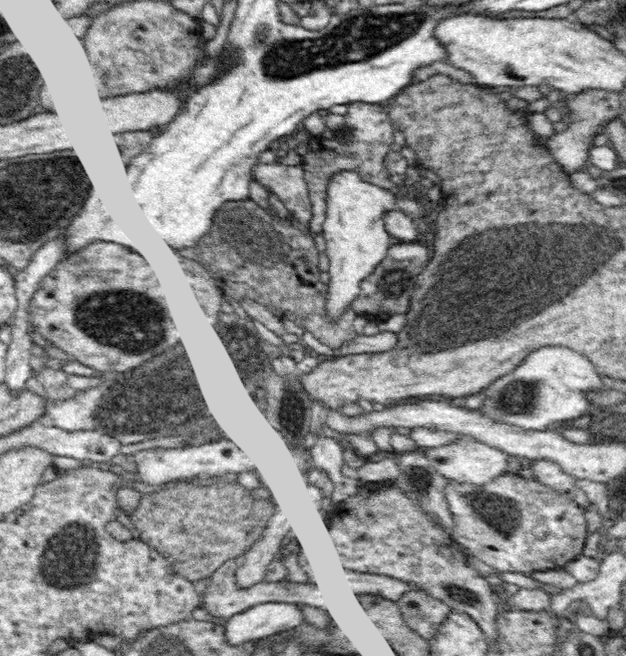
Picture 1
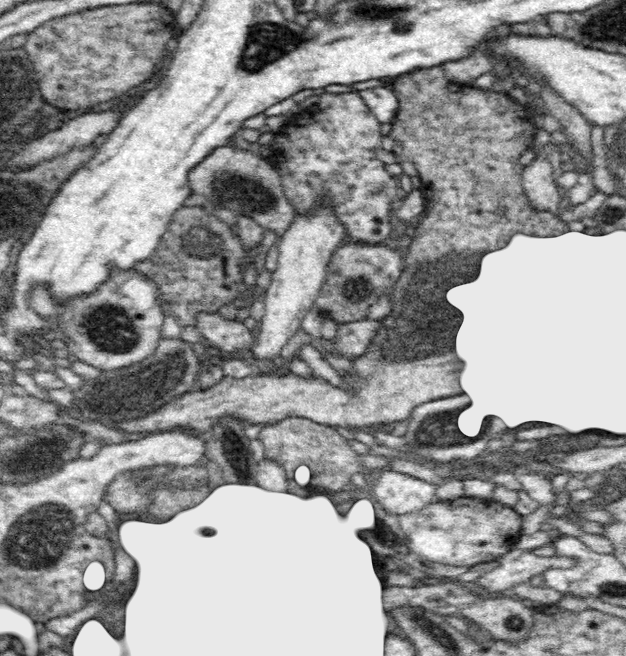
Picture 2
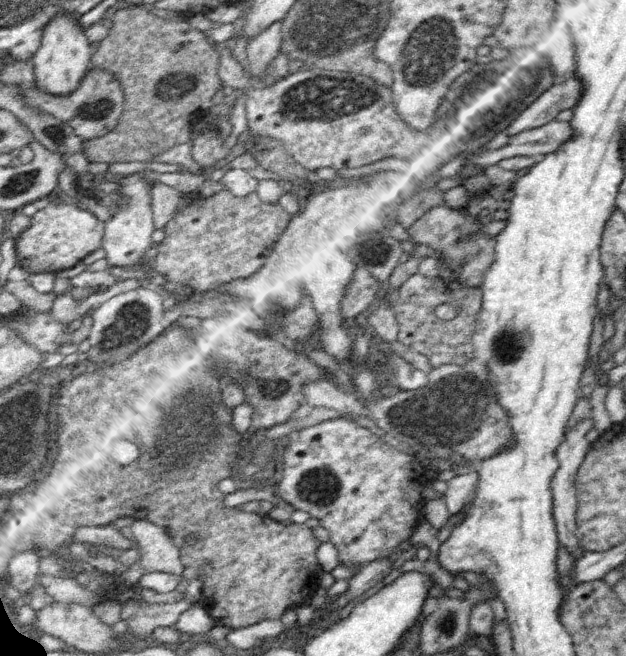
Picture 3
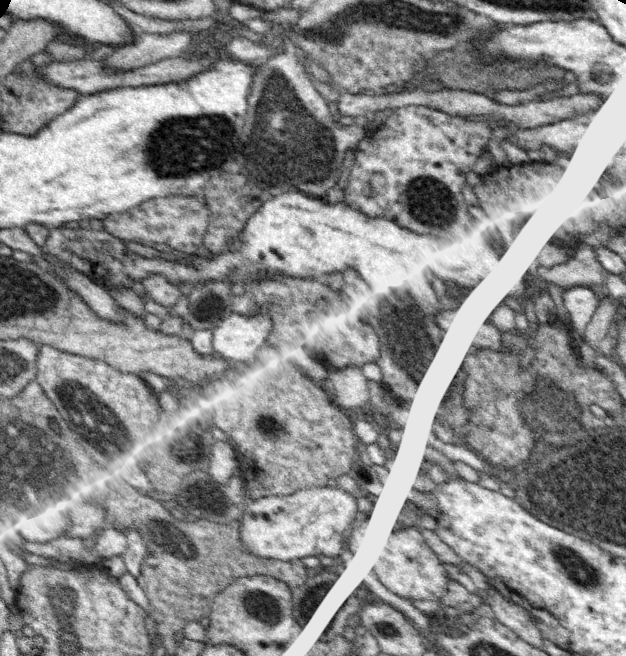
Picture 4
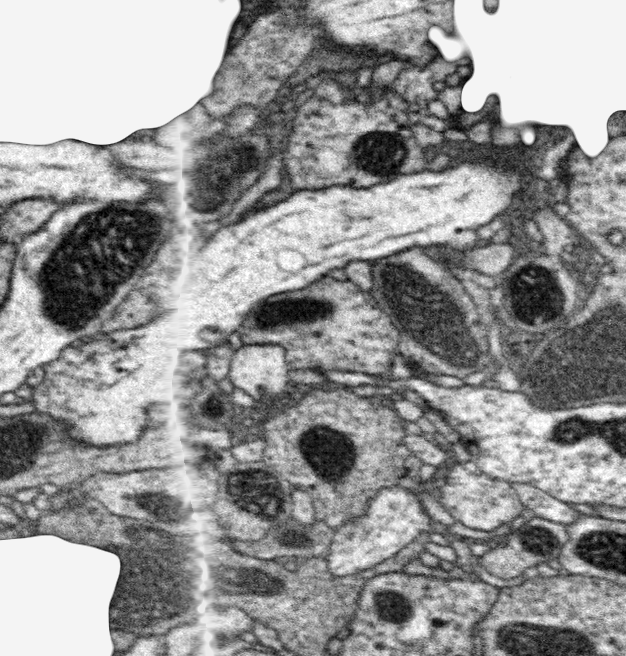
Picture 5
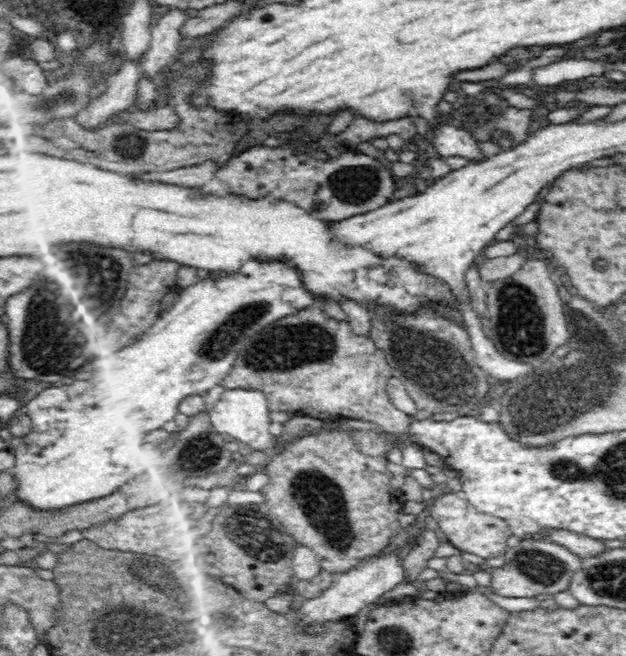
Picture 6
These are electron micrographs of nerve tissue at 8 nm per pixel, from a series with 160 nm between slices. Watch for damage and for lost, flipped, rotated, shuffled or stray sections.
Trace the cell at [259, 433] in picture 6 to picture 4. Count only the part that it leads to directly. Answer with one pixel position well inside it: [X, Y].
[240, 338]

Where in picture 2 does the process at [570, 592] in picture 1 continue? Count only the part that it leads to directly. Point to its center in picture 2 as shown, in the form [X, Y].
[594, 575]

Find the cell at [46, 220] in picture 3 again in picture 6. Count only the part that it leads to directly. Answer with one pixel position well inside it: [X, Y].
[467, 530]

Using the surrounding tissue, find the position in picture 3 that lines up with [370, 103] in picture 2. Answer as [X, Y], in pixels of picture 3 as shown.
[357, 562]

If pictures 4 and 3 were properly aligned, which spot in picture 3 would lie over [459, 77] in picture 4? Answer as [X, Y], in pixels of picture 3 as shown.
[409, 585]

